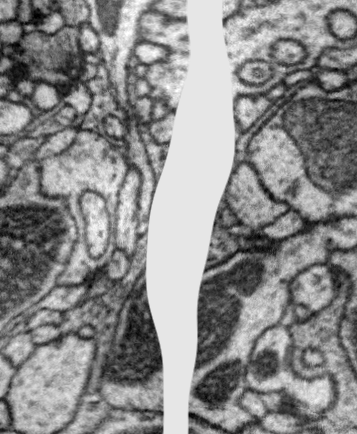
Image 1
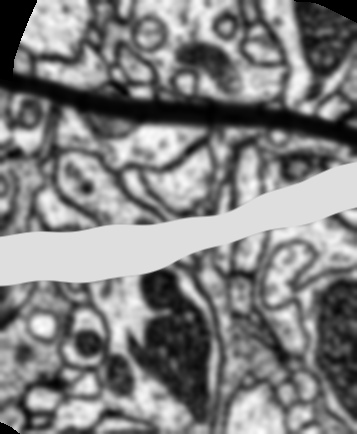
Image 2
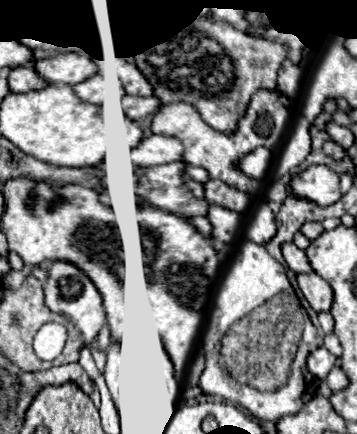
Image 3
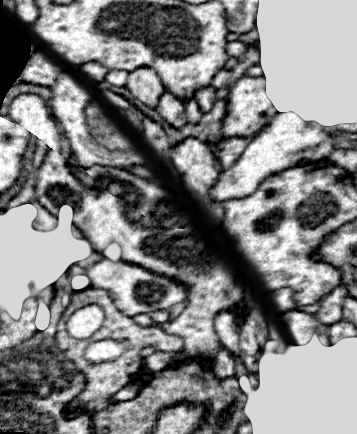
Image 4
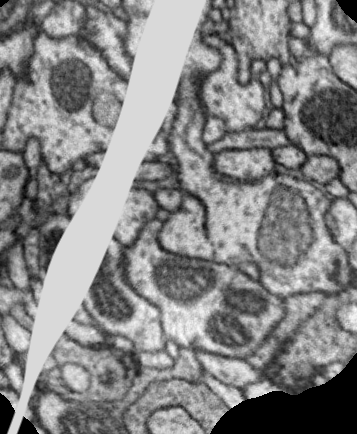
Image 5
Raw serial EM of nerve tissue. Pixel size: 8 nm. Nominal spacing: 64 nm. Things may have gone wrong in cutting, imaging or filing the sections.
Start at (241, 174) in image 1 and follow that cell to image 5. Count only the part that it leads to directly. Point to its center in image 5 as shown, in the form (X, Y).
(183, 233)

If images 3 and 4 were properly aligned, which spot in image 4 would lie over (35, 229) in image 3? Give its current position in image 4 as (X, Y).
(208, 324)

